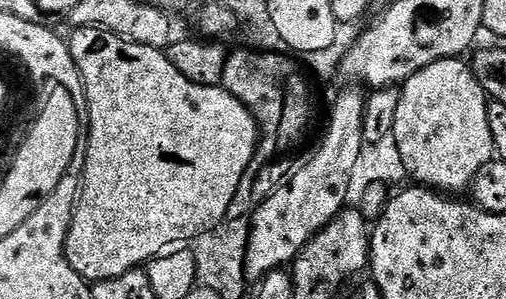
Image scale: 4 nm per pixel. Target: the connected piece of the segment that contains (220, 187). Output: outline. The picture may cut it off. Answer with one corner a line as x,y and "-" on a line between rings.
78,27
71,33
73,35
68,39
67,54
70,56
75,74
80,76
84,86
84,96
88,102
86,116
88,127
86,123
86,161
80,184
80,197
76,200
76,212
64,246
64,255
83,279
92,283
101,283
103,279
122,277
122,273
143,268
149,259
165,254
177,245
195,241
200,235
225,222
230,201
233,201
239,182
242,181
243,174
246,173
247,166
252,163
256,152
258,128
254,117
248,112
246,105
242,105
242,101
235,99
230,92
224,90
223,86
207,87
187,80
171,64
161,48
131,43
129,39
124,39
120,35
93,27

